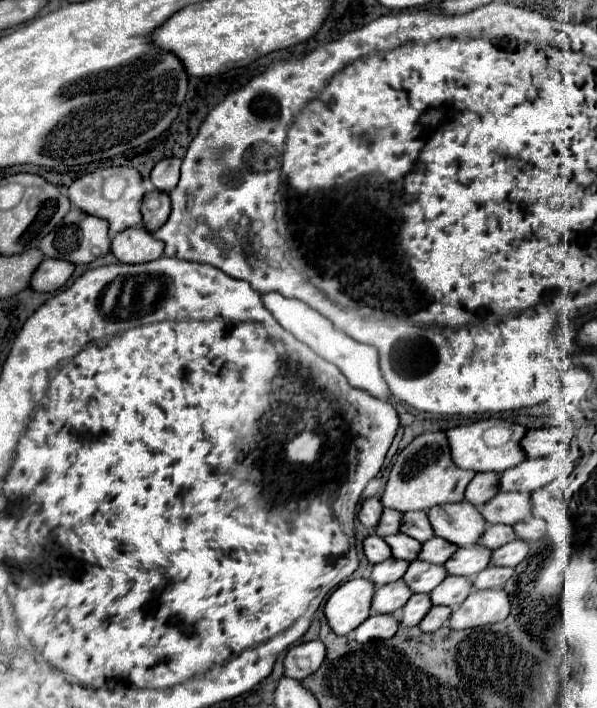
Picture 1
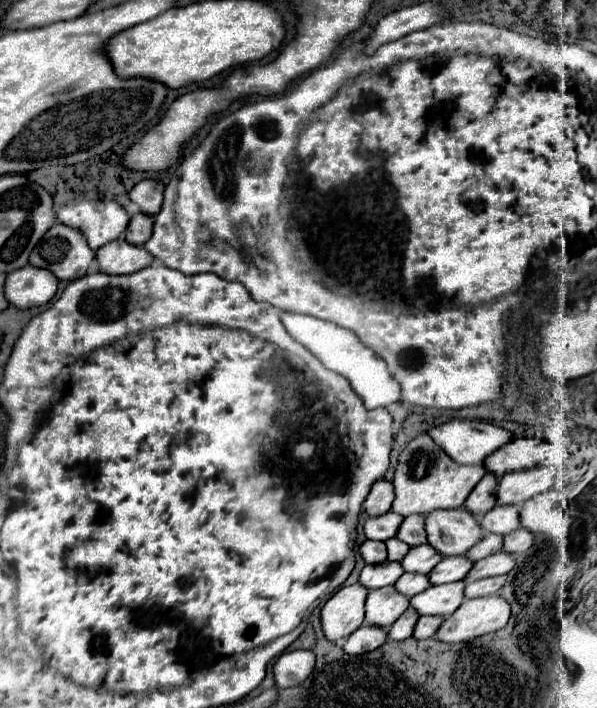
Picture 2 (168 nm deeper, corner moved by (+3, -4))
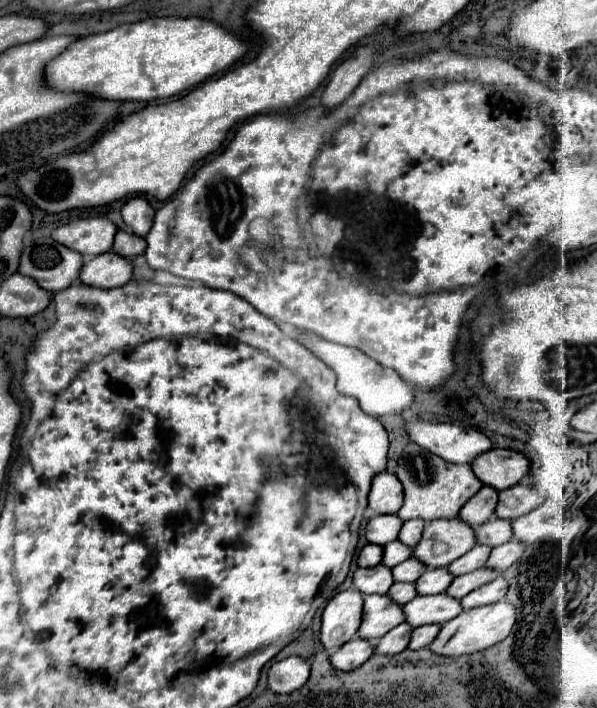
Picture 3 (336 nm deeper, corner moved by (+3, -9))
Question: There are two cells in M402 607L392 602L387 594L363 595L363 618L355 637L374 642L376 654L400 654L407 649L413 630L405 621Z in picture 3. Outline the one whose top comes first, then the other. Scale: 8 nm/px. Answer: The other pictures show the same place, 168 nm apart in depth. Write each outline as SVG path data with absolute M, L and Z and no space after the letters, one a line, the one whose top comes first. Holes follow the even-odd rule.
M387 594L363 595L363 618L355 637L375 642L382 638L388 631L405 621L404 611L400 605L392 602Z
M406 621L384 634L382 638L374 642L376 654L393 656L407 649L411 639L412 627Z

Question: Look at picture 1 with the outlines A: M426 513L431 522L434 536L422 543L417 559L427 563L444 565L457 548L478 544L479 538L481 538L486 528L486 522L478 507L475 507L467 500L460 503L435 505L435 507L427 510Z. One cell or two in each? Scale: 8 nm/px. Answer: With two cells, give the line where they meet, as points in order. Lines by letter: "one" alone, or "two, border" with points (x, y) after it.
A: two, border (434, 536), (438, 535), (449, 540), (458, 547)

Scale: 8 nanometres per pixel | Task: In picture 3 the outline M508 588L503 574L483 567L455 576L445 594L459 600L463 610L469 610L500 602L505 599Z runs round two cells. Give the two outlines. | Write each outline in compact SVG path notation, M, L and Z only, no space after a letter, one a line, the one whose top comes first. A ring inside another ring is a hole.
M483 567L473 570L473 572L468 572L463 576L455 576L445 594L460 600L467 596L469 592L473 592L476 588L495 580L498 575L500 574L497 571Z
M500 574L495 580L484 584L480 588L476 588L473 592L469 592L467 596L461 598L459 600L460 605L462 605L463 610L469 610L488 604L495 604L505 599L508 588L508 581L504 578L503 574Z

